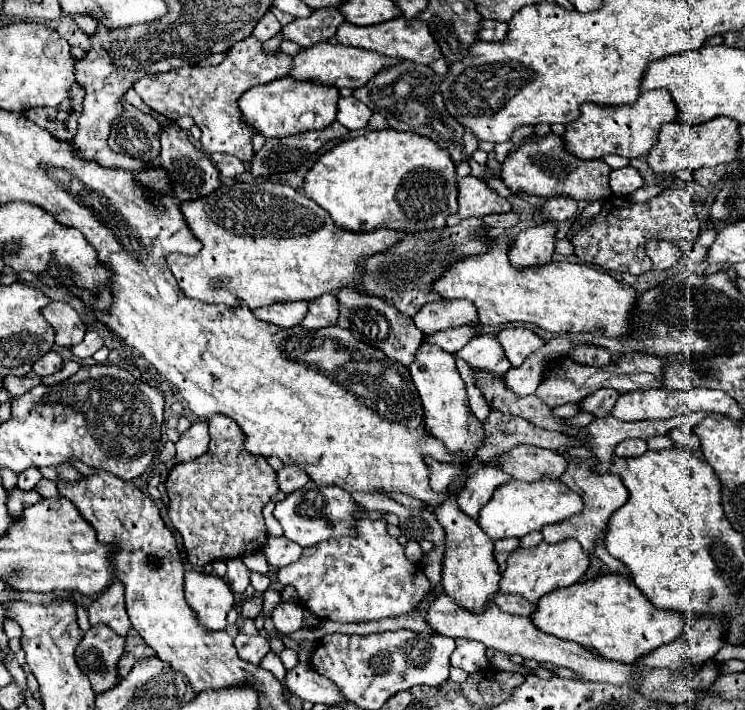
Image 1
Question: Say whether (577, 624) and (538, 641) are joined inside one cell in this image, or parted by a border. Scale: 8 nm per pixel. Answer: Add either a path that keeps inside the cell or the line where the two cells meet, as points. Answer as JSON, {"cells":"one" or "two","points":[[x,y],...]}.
{"cells":"two","points":[[531,618],[532,622],[546,634],[557,636],[562,640],[577,642],[592,652],[598,653],[598,656],[617,662]]}

